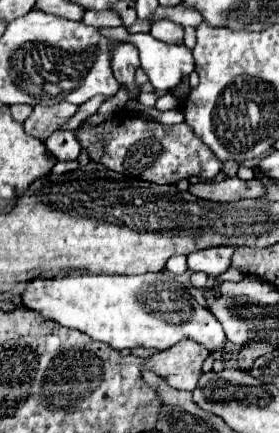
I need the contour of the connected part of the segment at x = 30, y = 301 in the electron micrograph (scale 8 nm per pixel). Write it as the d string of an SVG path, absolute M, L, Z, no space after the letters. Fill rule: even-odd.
M65 270L55 276L33 278L21 294L23 306L39 312L45 320L79 330L111 348L157 348L167 350L179 340L191 338L211 352L225 346L221 322L201 308L187 288L169 274L89 274L85 270Z

